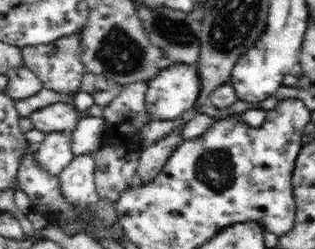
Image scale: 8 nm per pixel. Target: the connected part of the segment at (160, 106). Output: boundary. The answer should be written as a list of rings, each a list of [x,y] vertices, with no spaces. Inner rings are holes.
[[[182,63],[165,68],[147,84],[145,103],[152,120],[187,116],[202,91],[197,69]]]

